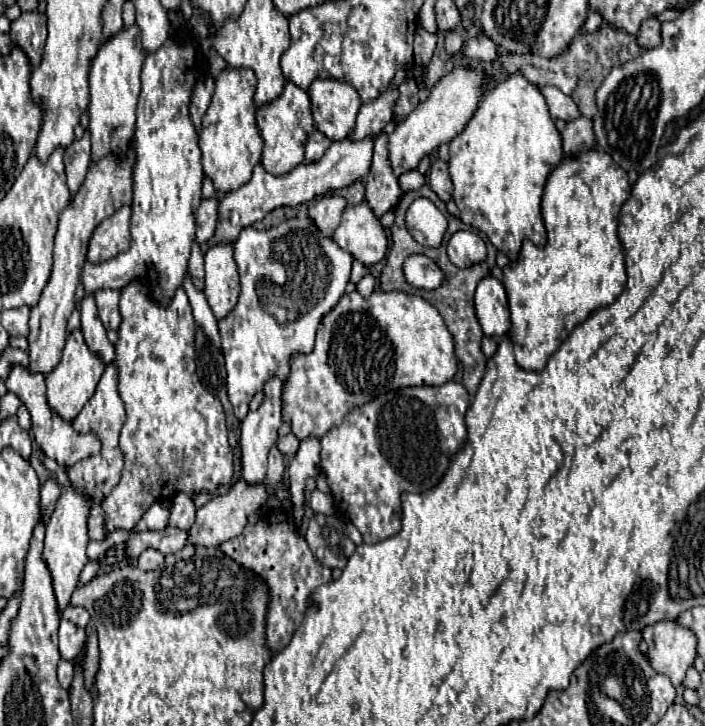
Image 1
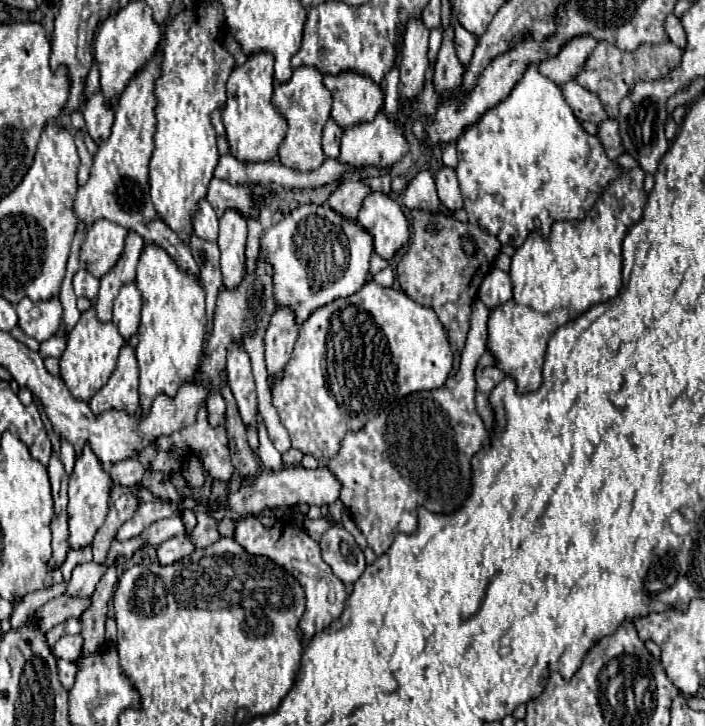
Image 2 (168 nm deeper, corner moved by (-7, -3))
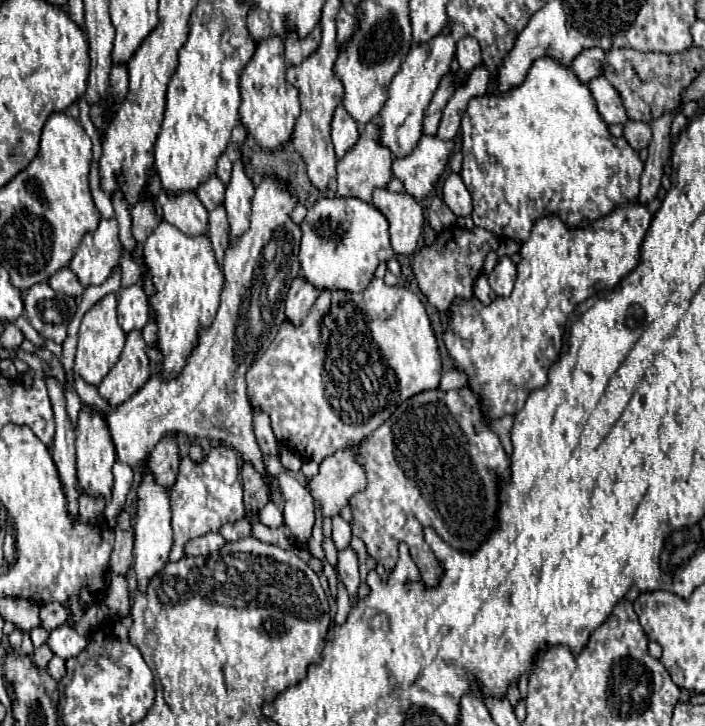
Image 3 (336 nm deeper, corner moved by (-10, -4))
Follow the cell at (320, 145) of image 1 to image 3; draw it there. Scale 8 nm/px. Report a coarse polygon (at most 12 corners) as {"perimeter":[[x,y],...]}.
{"perimeter":[[336,107],[332,143],[344,157],[360,139],[356,121]]}

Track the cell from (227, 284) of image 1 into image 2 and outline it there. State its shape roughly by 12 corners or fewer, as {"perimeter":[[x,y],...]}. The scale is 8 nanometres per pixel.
{"perimeter":[[229,208],[219,218],[223,284],[243,280],[247,220]]}

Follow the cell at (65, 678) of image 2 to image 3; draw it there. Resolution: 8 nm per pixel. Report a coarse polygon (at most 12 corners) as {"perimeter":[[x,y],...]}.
{"perimeter":[[54,655],[48,671],[56,681],[66,677],[66,661]]}

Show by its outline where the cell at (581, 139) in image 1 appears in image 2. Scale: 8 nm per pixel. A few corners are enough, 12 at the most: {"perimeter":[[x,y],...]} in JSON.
{"perimeter":[[601,122],[597,136],[611,160],[623,154],[619,122]]}

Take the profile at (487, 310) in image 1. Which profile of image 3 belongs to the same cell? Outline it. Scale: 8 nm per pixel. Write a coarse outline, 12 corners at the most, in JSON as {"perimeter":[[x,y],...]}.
{"perimeter":[[502,257],[488,275],[498,297],[512,293],[516,267]]}

